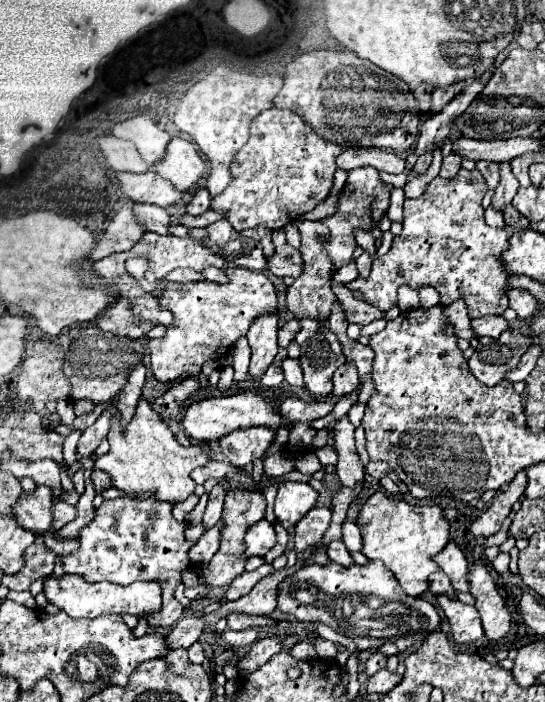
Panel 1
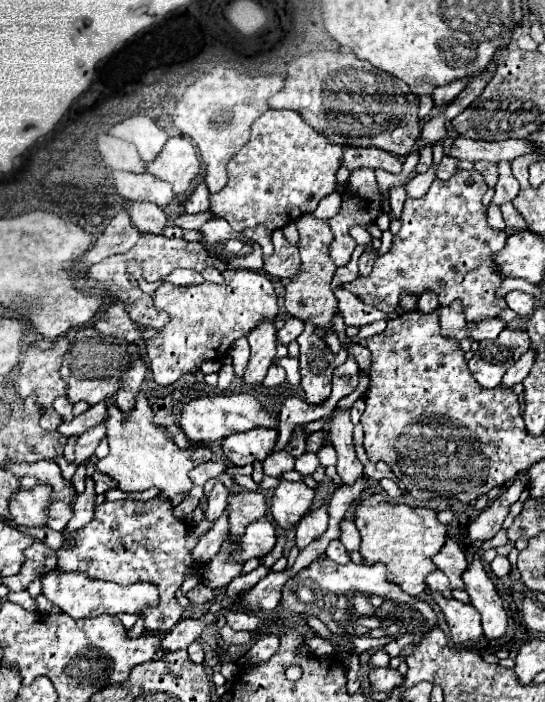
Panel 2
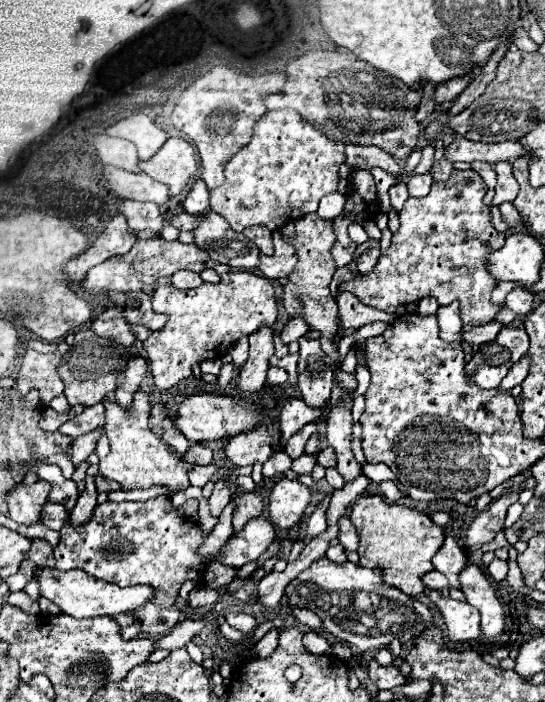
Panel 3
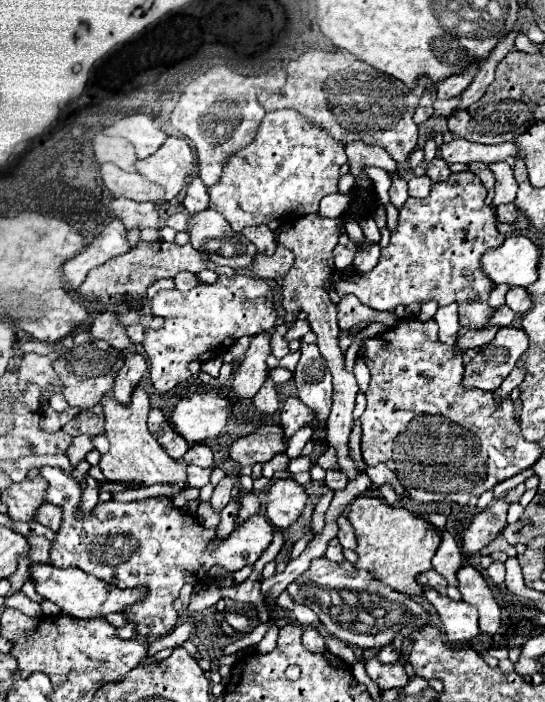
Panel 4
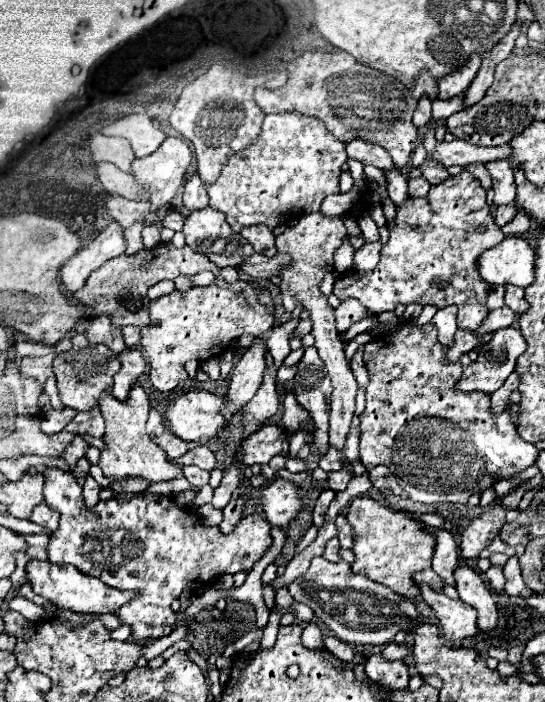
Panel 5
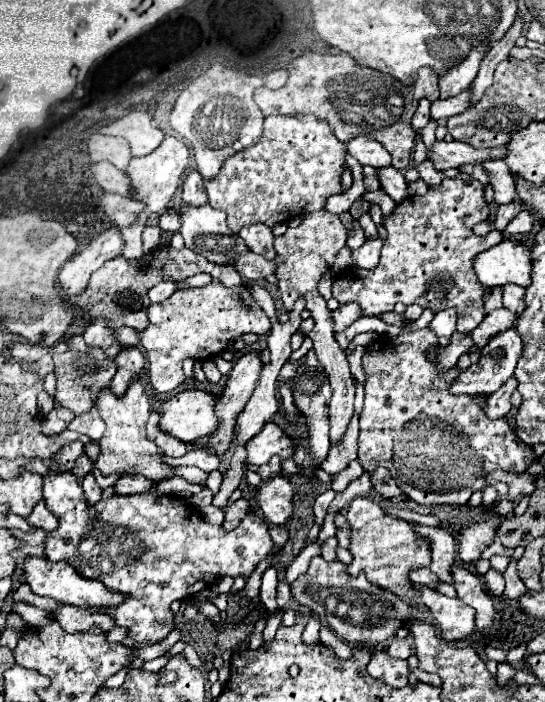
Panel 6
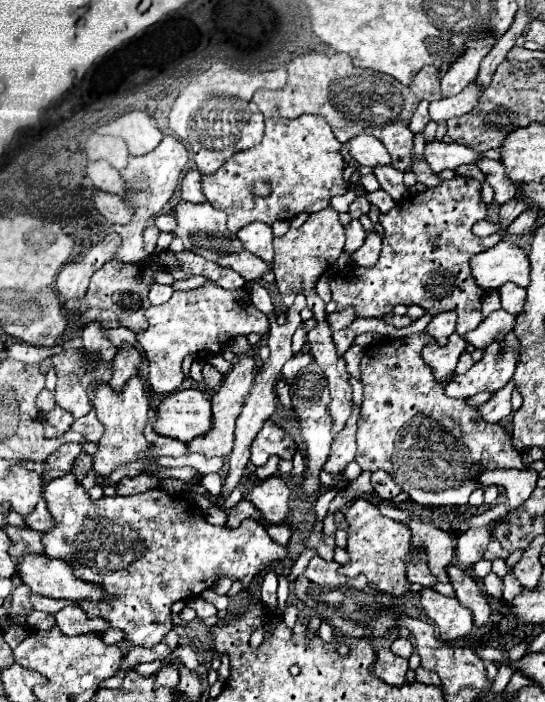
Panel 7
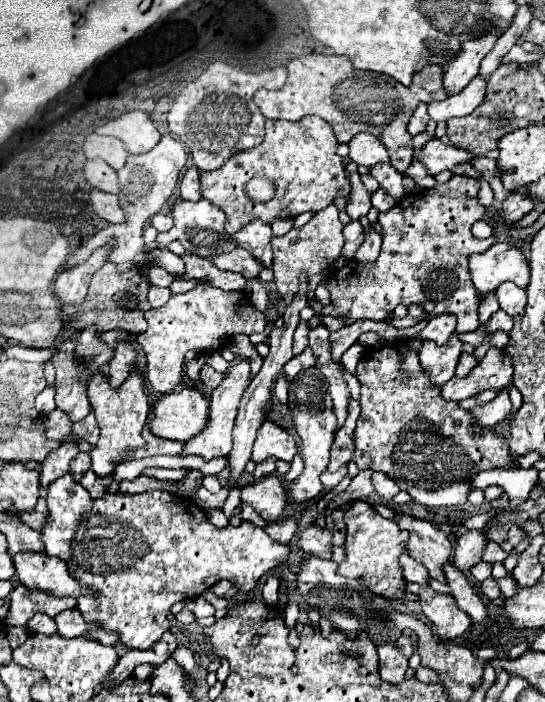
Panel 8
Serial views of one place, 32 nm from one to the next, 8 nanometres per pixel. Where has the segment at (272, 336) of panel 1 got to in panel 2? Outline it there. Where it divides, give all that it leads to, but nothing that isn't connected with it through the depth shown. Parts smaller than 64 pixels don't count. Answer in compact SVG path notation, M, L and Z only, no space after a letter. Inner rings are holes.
M264 318L256 324L254 330L248 334L248 342L252 348L252 356L244 374L246 384L260 384L276 356L276 320Z

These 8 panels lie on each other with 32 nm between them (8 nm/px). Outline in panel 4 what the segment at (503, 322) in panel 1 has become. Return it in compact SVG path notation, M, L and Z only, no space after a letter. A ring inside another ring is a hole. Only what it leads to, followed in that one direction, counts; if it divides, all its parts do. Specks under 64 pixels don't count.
M484 326L484 328L462 328L460 330L460 340L456 342L456 346L460 348L460 352L468 350L468 348L478 348L482 344L488 344L498 332L498 326Z

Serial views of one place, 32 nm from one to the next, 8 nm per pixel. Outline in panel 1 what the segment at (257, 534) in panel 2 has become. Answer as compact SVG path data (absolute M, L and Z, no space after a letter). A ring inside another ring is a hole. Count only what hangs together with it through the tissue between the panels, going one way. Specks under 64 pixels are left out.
M268 520L256 522L246 532L246 556L264 556L270 548L276 546L276 532Z

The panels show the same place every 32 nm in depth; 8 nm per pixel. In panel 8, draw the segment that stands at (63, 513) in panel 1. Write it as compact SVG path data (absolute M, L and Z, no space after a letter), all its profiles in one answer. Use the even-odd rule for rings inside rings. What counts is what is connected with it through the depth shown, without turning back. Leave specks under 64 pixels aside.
M40 498L38 500L38 504L36 504L36 508L32 510L32 512L26 512L26 514L20 514L22 516L22 522L24 524L28 524L30 528L34 528L34 530L42 530L46 524L48 524L48 510L46 510L46 500L44 498Z

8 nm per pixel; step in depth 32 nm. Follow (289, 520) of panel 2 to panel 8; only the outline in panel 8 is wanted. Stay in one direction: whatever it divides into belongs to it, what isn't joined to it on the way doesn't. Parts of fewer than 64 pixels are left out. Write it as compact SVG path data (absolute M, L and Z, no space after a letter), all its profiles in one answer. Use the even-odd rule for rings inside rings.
M266 476L264 480L242 488L242 502L250 504L266 522L278 522L286 510L286 486L278 476Z

